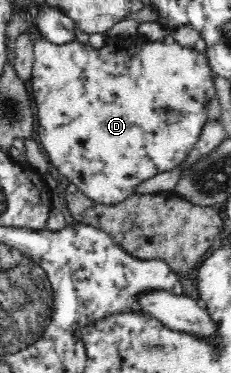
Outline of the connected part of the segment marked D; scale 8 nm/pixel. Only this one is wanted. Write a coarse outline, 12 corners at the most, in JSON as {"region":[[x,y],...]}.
{"region":[[37,34],[36,139],[117,206],[180,169],[205,49]]}

